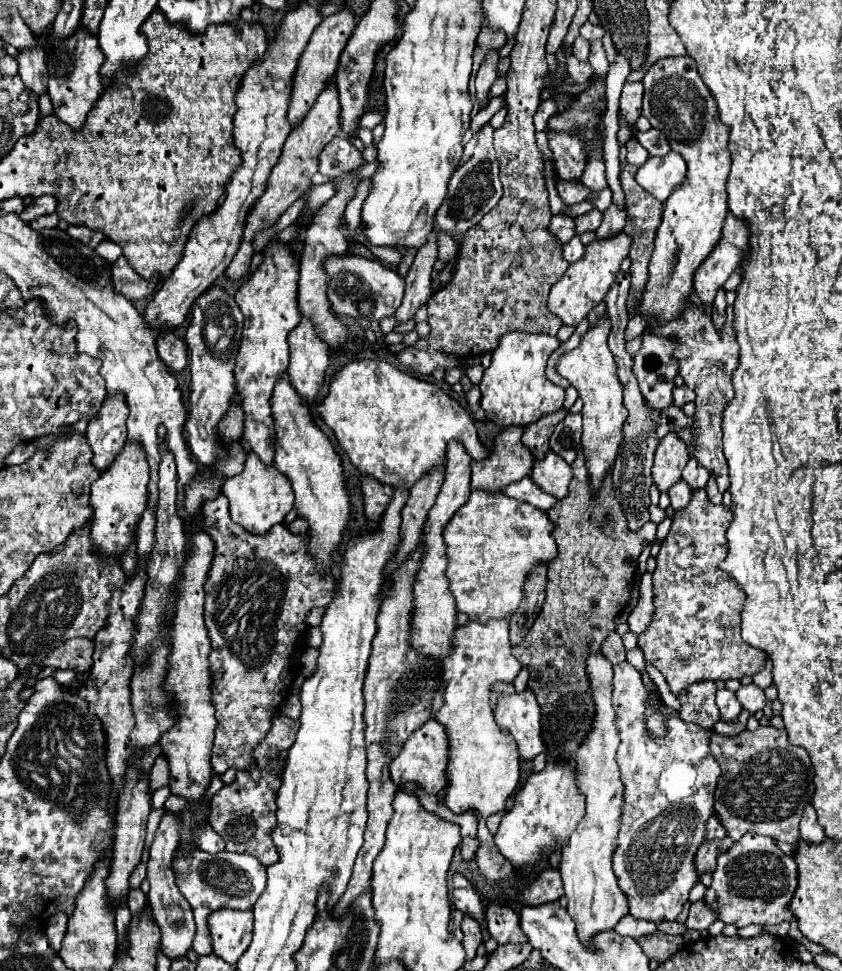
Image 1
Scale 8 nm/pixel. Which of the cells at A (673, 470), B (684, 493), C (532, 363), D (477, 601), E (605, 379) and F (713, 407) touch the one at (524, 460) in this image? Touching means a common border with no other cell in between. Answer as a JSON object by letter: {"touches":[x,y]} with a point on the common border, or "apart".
{"A":"apart","B":"apart","C":{"touches":[512,426]},"D":{"touches":[487,490]},"E":"apart","F":"apart"}

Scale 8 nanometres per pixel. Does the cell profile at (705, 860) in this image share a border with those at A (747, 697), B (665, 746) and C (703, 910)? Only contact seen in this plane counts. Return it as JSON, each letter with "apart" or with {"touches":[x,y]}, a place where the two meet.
{"A":"apart","B":{"touches":[695,857]},"C":"apart"}

